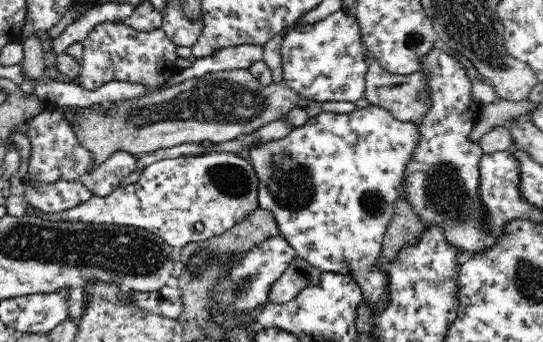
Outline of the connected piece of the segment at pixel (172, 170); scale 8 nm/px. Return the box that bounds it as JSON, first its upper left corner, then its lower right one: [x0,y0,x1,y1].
[57,151,260,249]

